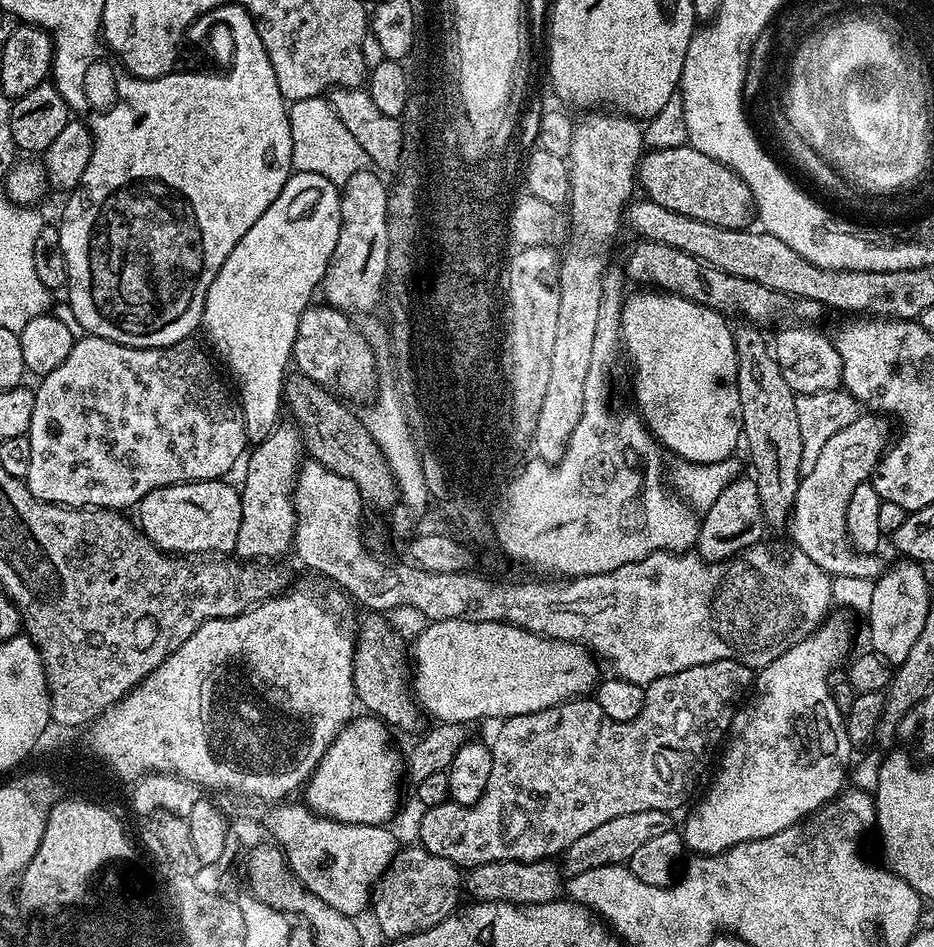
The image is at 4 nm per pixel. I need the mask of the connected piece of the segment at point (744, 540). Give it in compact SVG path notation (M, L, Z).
M737 478L714 498L714 506L703 509L700 533L696 539L695 551L703 560L729 560L744 548L753 548L765 539L766 523L762 506L759 504L755 482L752 478Z

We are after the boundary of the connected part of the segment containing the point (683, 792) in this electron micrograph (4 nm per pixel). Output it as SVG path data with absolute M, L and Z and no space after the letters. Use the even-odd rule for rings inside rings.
M723 660L722 662L710 662L702 666L690 666L690 670L678 670L678 674L670 674L658 678L646 685L644 690L644 705L642 714L630 722L614 722L614 718L606 718L602 714L602 706L598 706L595 698L573 698L564 701L563 704L555 704L553 708L538 710L521 716L509 716L499 725L496 732L496 741L491 741L492 761L490 762L490 779L486 782L486 790L482 798L478 798L476 804L463 805L446 803L442 806L423 809L424 817L420 820L419 847L424 848L430 854L438 854L450 862L454 862L461 869L477 868L486 862L502 862L503 860L547 860L559 857L582 834L590 834L602 822L610 822L610 818L622 818L622 814L638 814L638 810L662 810L675 813L688 800L696 779L700 776L700 767L704 759L712 752L716 743L723 741L728 735L728 728L736 717L738 705L745 699L746 693L753 687L754 672L742 662L737 660Z

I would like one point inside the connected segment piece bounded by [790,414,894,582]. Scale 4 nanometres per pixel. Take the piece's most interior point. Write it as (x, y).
(818, 518)

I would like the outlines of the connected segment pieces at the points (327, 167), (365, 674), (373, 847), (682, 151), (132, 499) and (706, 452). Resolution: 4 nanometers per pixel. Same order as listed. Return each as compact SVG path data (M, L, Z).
M324 96L291 101L288 109L290 134L292 135L292 167L297 172L322 174L329 178L347 178L352 175L352 152L358 142L346 126L334 114L331 103Z
M368 614L360 624L360 632L358 628L355 633L356 653L352 659L352 677L356 698L365 713L383 720L389 729L401 728L404 732L419 733L425 727L426 716L410 691L406 672L404 676L406 644L404 648L403 638L384 620L387 619L383 615Z
M280 802L273 807L276 809L269 814L268 820L266 819L266 828L271 839L282 849L293 874L300 879L306 891L326 902L326 906L353 918L359 917L359 912L367 913L372 890L380 880L381 874L392 867L392 859L398 851L396 836L391 832L391 827L383 824L347 824L327 820L324 816L317 816L307 803L288 803L292 802Z
M687 143L674 149L651 149L640 157L638 184L647 199L719 228L747 229L754 220L754 201L747 182L714 158L694 150Z
M84 334L81 337L81 340L79 337L73 343L70 354L66 354L66 362L62 362L58 370L50 370L50 374L39 381L40 388L35 389L34 414L30 418L27 435L30 442L30 470L26 477L28 489L34 498L44 500L47 504L64 504L67 508L135 509L140 499L150 494L150 490L171 484L187 484L190 480L219 480L227 477L227 472L239 460L241 463L246 452L244 444L249 443L244 415L237 397L233 393L231 396L227 386L220 381L220 376L216 373L217 365L207 351L204 353L202 349L195 348L192 342L172 344L169 348L131 348L97 336Z
M636 290L633 296L629 295L625 299L620 314L620 342L622 352L628 355L628 360L632 363L632 396L636 399L635 411L641 420L644 421L644 427L652 433L653 437L661 445L664 444L673 452L673 457L681 460L689 460L692 464L713 464L729 459L736 448L736 443L740 444L742 440L743 420L742 406L739 405L739 394L736 389L736 352L735 338L733 329L728 328L728 324L723 315L714 311L712 308L702 306L693 300L687 300L681 296L674 296L670 292L663 290Z

